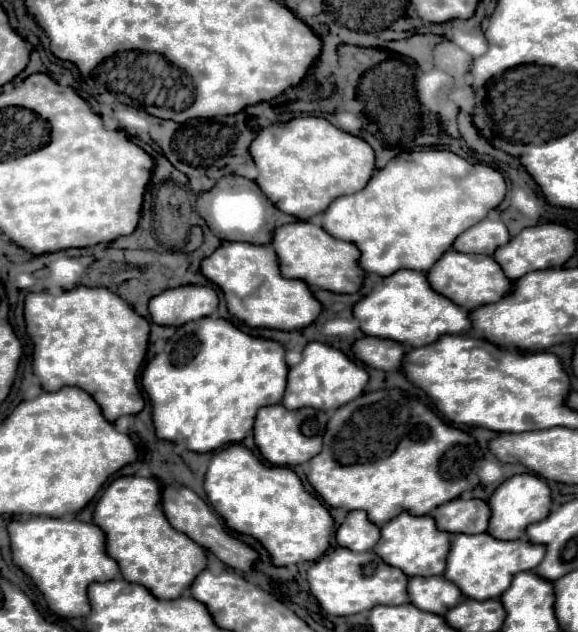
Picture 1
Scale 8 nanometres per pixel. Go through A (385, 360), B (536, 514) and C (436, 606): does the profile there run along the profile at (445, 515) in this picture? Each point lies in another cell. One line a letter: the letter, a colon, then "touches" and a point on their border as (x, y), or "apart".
A: apart
B: touches (491, 513)
C: apart

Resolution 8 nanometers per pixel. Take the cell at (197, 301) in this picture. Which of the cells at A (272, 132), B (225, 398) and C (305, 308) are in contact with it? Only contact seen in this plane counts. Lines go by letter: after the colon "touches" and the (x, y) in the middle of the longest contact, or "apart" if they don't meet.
A: apart
B: touches (197, 319)
C: touches (217, 287)

